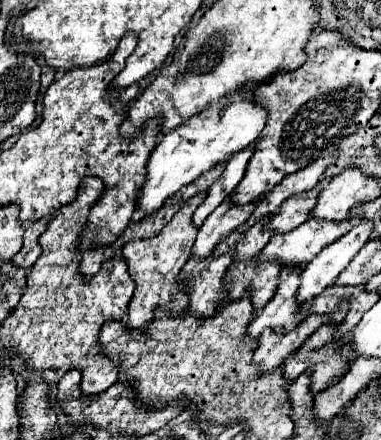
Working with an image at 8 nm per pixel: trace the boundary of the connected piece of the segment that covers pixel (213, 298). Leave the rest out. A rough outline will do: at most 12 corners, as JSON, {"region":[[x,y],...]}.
{"region":[[194,257],[182,267],[190,283],[188,311],[198,319],[216,313],[222,279],[232,263]]}

